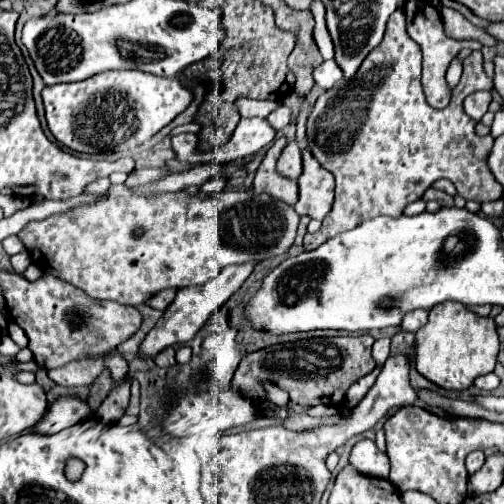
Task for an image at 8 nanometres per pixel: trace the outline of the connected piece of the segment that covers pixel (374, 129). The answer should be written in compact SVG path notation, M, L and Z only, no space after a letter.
M395 10L387 20L387 30L381 44L369 52L363 60L357 76L353 76L345 86L339 90L333 88L331 92L323 92L307 120L307 140L311 154L319 160L323 168L327 168L335 176L335 202L331 212L323 220L323 228L315 234L305 234L305 250L319 248L325 240L353 230L361 222L375 218L375 216L401 216L403 208L409 202L421 198L421 194L439 178L447 178L455 184L457 194L465 200L475 202L489 202L499 200L503 196L503 188L495 182L487 166L487 158L493 146L491 136L477 136L475 134L475 120L471 120L463 110L463 100L467 94L477 90L491 90L493 82L487 78L483 70L483 54L481 50L473 50L465 58L465 72L461 82L455 86L455 96L451 104L443 110L431 108L423 98L421 83L422 52L405 30L405 14L403 10Z

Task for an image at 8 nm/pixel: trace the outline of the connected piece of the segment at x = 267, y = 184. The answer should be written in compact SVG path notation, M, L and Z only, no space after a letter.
M281 136L267 150L261 166L255 172L253 190L255 190L255 194L271 194L273 198L293 206L297 202L297 182L279 176L275 170L275 162L277 162L281 150L285 148L285 144L287 144L287 138Z

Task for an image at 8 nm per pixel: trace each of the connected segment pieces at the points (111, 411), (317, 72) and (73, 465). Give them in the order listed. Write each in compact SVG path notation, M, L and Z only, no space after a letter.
M125 382L123 386L115 388L105 400L103 404L99 406L99 410L95 412L95 416L99 418L99 422L103 424L113 424L117 422L123 414L125 414L125 408L129 404L129 382Z
M329 60L313 70L313 80L315 80L315 86L319 86L321 90L331 90L343 80L343 72L335 60Z
M69 458L65 464L65 476L71 480L79 480L83 474L83 462L77 458Z

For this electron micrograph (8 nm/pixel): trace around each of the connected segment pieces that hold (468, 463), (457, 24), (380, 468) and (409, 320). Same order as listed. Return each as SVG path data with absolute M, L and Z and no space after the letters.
M471 452L467 456L467 460L465 460L465 468L467 468L469 474L473 474L483 466L483 462L485 462L485 454L483 452Z
M441 6L439 8L441 18L443 18L443 26L445 26L445 34L453 40L477 40L484 46L494 46L497 40L486 33L483 29L473 26L463 14L459 14L453 8Z
M359 440L349 456L349 464L355 466L361 474L375 476L375 478L387 478L389 474L389 458L387 454L381 454L373 440Z
M413 310L403 318L401 328L407 332L417 332L419 328L423 328L427 324L427 318L429 318L427 310Z

